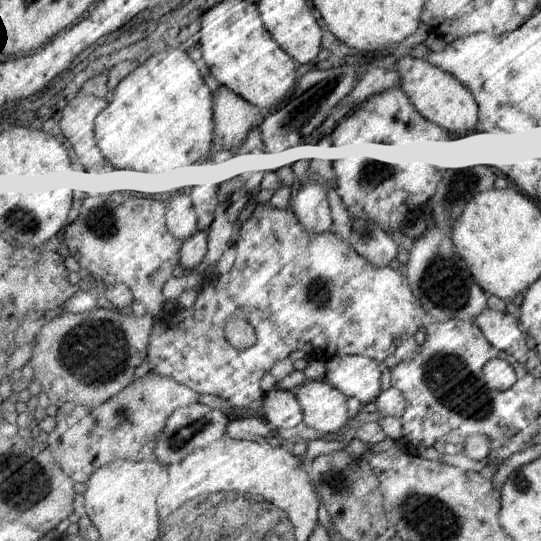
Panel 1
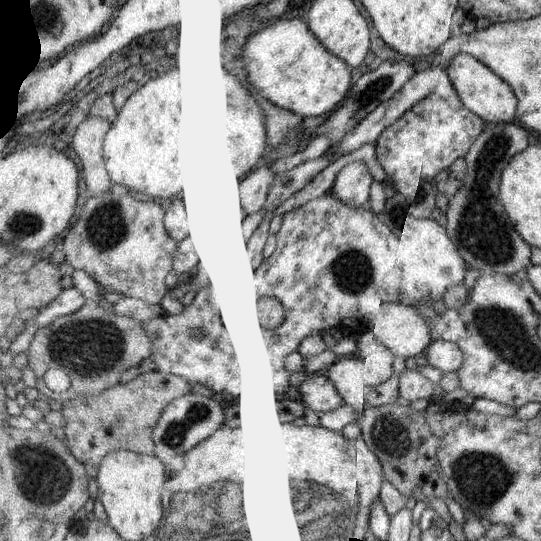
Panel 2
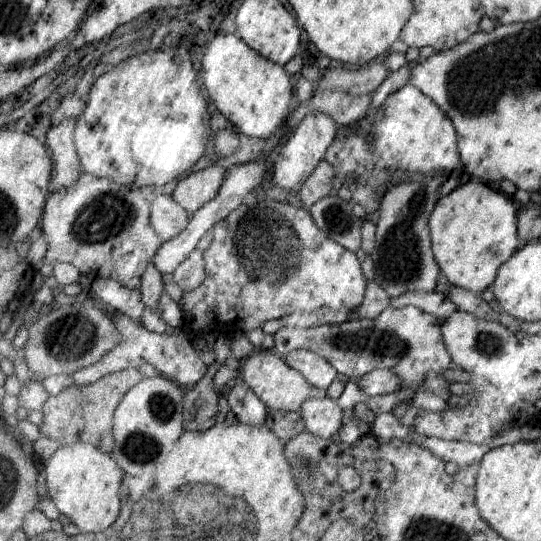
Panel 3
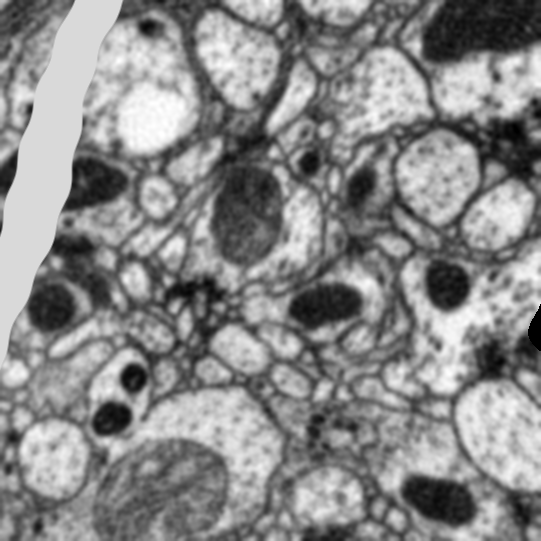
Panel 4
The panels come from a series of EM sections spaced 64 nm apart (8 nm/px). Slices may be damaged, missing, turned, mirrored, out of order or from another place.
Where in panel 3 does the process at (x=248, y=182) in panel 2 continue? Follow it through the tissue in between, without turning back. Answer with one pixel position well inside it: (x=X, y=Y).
(x=197, y=190)

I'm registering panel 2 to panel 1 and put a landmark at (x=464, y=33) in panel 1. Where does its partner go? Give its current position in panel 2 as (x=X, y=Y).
(x=498, y=21)

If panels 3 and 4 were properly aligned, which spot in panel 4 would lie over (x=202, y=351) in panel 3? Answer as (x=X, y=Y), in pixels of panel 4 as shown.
(x=175, y=324)

